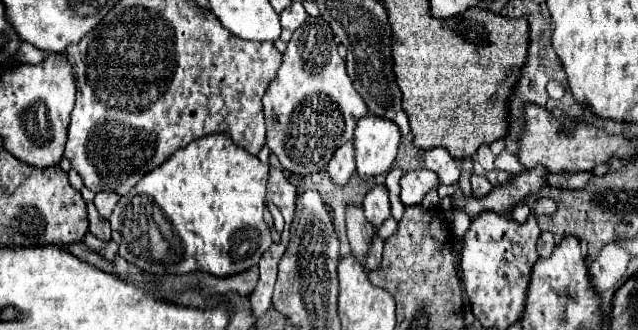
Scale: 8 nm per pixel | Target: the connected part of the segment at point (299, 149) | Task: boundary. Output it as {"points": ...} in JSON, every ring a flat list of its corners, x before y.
{"points":[[307,17,303,27,299,27,283,53,283,65,277,77,269,83,263,95,263,113,267,123,267,147,277,155,283,169,299,175,311,175,325,169,331,155,347,141,351,141,355,123,359,117,367,115,367,105,361,95,353,89,351,79,345,71,345,61,337,55,337,43,331,27,321,17]]}

